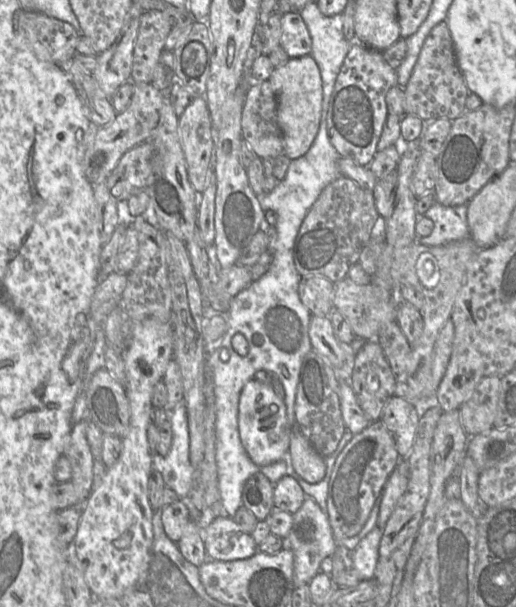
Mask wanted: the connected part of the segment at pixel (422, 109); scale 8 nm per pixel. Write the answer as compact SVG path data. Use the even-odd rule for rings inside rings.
M446 21L437 24L424 41L407 85L404 87L405 115L414 115L424 122L438 118L453 121L466 110L469 94L463 74L457 64L453 39Z

